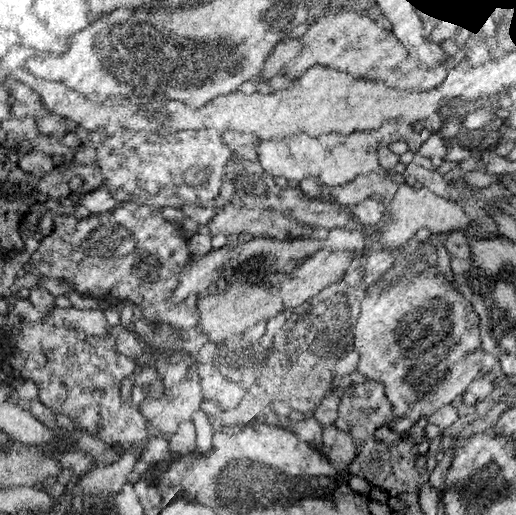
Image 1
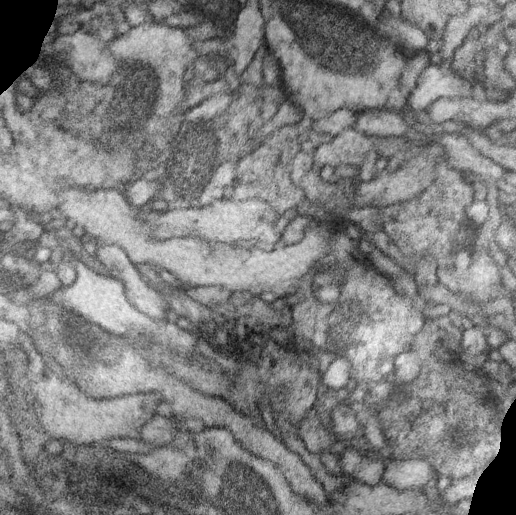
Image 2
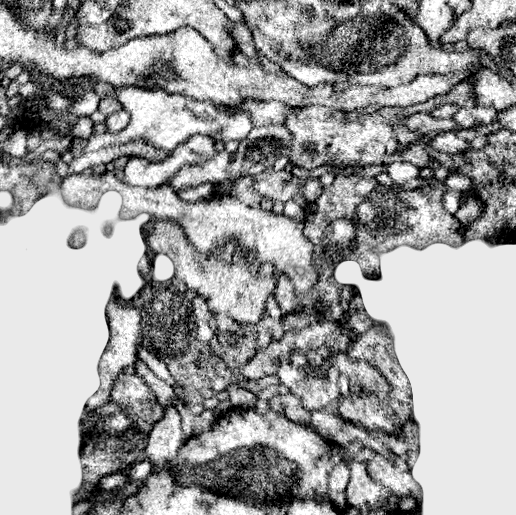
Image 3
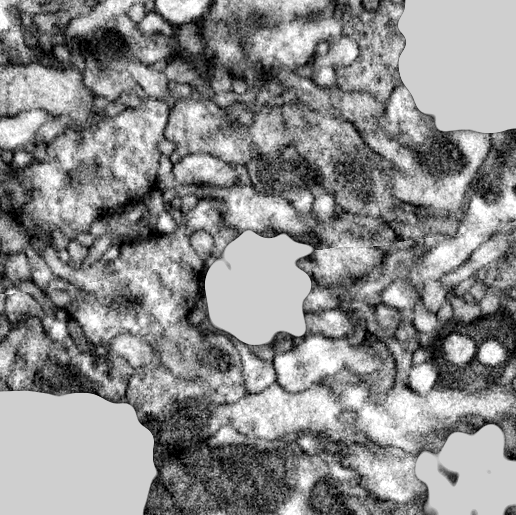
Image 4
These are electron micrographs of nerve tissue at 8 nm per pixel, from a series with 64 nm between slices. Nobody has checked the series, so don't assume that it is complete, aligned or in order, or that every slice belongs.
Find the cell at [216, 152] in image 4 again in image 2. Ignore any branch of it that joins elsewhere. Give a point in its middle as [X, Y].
[348, 146]

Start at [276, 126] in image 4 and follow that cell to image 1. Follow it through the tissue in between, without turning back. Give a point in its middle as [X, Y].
[214, 385]

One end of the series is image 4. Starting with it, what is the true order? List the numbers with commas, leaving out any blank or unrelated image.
4, 1, 3, 2

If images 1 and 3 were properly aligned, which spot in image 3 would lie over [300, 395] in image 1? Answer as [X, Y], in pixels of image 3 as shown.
[197, 391]

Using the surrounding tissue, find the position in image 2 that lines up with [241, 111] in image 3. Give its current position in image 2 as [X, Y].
[176, 358]

